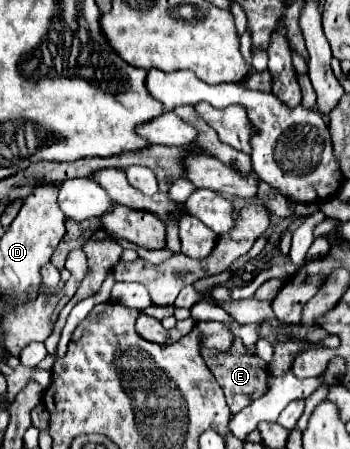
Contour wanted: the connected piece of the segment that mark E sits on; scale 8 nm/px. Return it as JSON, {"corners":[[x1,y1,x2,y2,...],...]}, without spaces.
{"corners":[[239,337,234,339,232,352,220,352,218,358,212,356,206,362,206,366,210,368,210,372,218,380,220,388,224,390,224,396,226,396,226,402,228,402,228,408,232,414,238,414,242,408,246,408,250,402,262,397,262,394,267,391,268,364,258,356,248,356,242,339]]}

